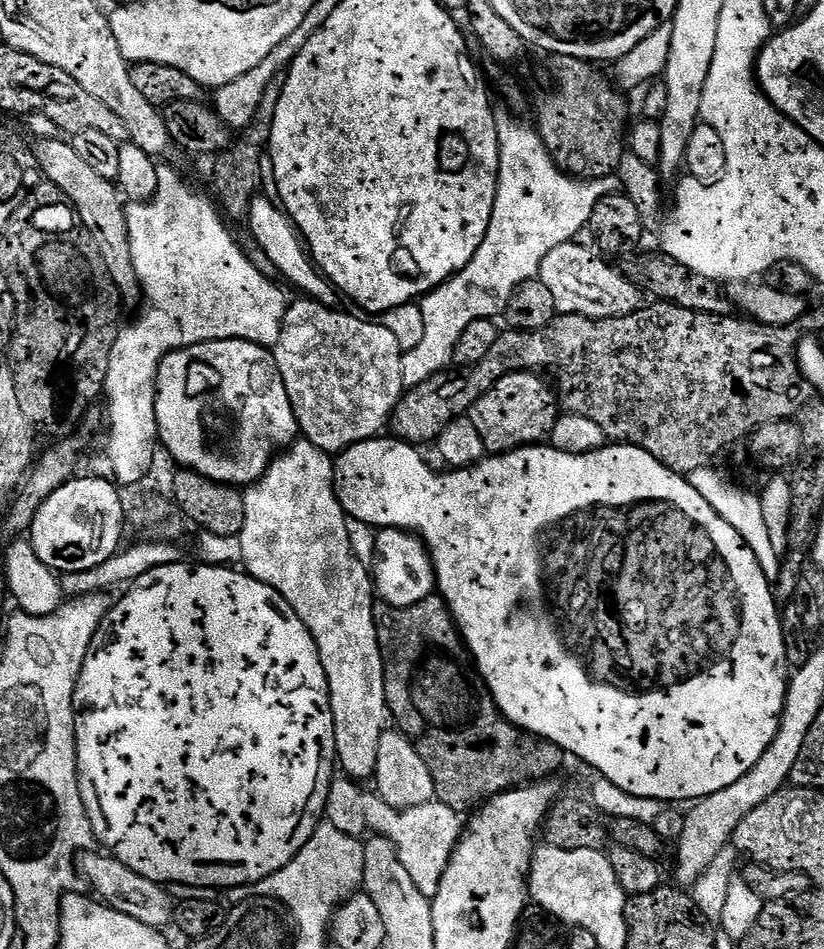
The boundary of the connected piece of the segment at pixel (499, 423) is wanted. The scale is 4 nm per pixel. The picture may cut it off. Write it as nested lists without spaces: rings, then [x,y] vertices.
[[[515,372],[499,380],[489,392],[478,398],[470,418],[482,437],[485,449],[492,454],[503,454],[513,452],[515,448],[543,445],[551,437],[561,415],[557,393],[543,375]]]

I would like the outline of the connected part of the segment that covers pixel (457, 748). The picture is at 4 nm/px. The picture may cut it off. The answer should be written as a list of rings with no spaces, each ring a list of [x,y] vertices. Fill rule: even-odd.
[[[433,594],[405,608],[376,602],[372,613],[384,659],[388,711],[394,724],[396,720],[395,727],[414,741],[422,762],[426,762],[436,780],[439,803],[464,814],[467,808],[479,809],[511,788],[527,788],[529,784],[551,781],[556,778],[552,776],[563,770],[566,753],[557,744],[524,731],[500,713],[500,707],[484,683],[443,596]]]

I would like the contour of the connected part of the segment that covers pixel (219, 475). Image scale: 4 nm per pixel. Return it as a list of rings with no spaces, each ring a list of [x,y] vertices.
[[[208,340],[204,344],[195,344],[189,348],[180,348],[176,352],[171,352],[160,363],[160,373],[156,379],[156,417],[160,431],[159,443],[163,451],[165,448],[180,463],[181,469],[196,472],[207,480],[213,480],[215,484],[229,486],[252,486],[263,480],[277,453],[295,444],[300,431],[300,423],[296,421],[292,403],[286,394],[286,386],[282,382],[282,374],[276,365],[275,355],[269,349],[263,348],[261,344],[251,344],[245,340]]]

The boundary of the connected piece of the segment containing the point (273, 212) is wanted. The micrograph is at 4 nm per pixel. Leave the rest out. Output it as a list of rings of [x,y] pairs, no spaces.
[[[258,194],[252,199],[252,205],[246,217],[246,225],[252,231],[251,243],[262,250],[262,254],[266,254],[266,258],[270,258],[273,269],[277,273],[281,272],[290,283],[296,288],[301,288],[305,297],[318,300],[321,304],[331,305],[333,303],[332,296],[334,297],[334,289],[327,279],[322,275],[319,268],[316,267],[301,235],[296,231],[295,224],[288,219],[283,207],[277,206],[275,203],[271,204],[270,201],[264,197],[264,194]]]

